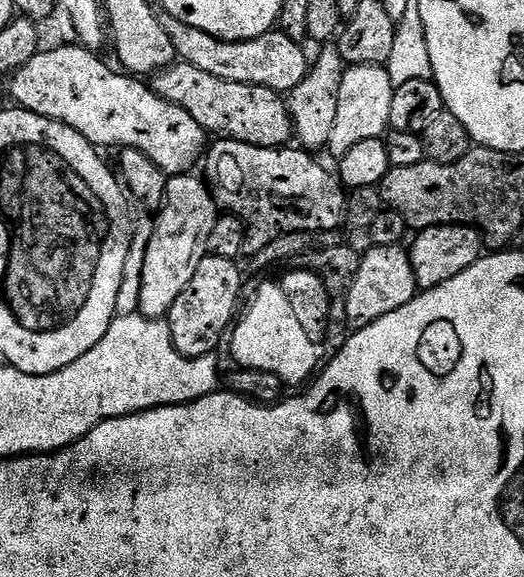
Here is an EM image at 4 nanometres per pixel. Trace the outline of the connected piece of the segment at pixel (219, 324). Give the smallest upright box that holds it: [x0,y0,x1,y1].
[168,255,242,357]

